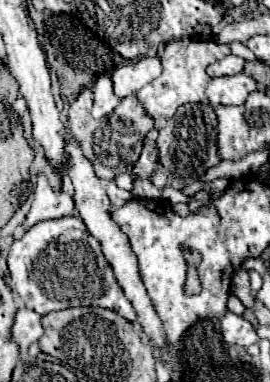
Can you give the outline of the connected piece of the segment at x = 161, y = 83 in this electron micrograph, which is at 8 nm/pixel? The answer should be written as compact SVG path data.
M182 38L182 40L166 44L164 56L160 58L162 60L162 74L136 92L136 98L144 106L144 112L150 118L158 120L158 118L172 118L176 114L178 106L182 106L182 104L192 104L192 102L206 104L208 98L206 98L204 90L206 90L208 82L212 80L206 74L206 68L210 62L222 60L228 54L230 54L230 46L226 46L226 44L222 46L222 44L212 42L212 40Z

